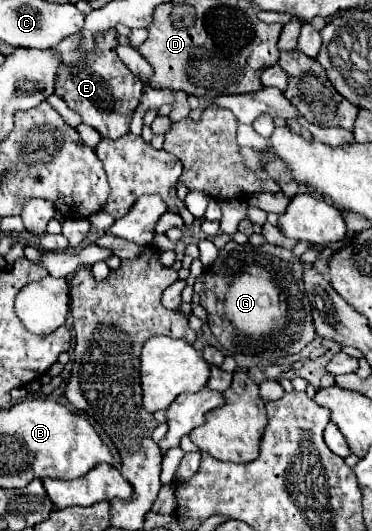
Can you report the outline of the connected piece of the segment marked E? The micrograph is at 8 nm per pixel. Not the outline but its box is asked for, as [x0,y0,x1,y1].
[52,29,144,139]

